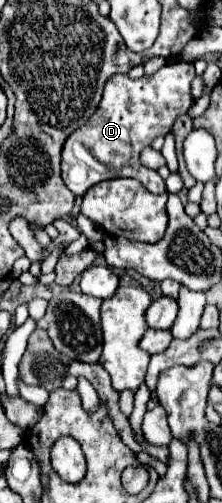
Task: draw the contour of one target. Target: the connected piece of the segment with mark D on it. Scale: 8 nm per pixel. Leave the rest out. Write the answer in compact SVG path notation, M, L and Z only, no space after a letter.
M169 63L155 74L131 79L126 75L114 75L103 89L101 103L97 111L87 119L87 123L69 135L63 147L63 183L75 195L85 195L85 191L105 179L133 177L139 179L151 193L163 193L165 181L157 171L143 167L139 155L157 135L167 135L175 117L187 113L193 99L189 95L191 81L195 77L193 63Z

